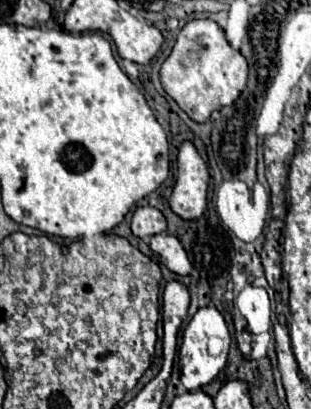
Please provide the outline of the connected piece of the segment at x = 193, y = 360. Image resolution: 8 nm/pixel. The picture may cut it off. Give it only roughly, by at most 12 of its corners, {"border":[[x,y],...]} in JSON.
{"border":[[215,306],[183,332],[179,378],[195,392],[227,364],[231,334]]}

